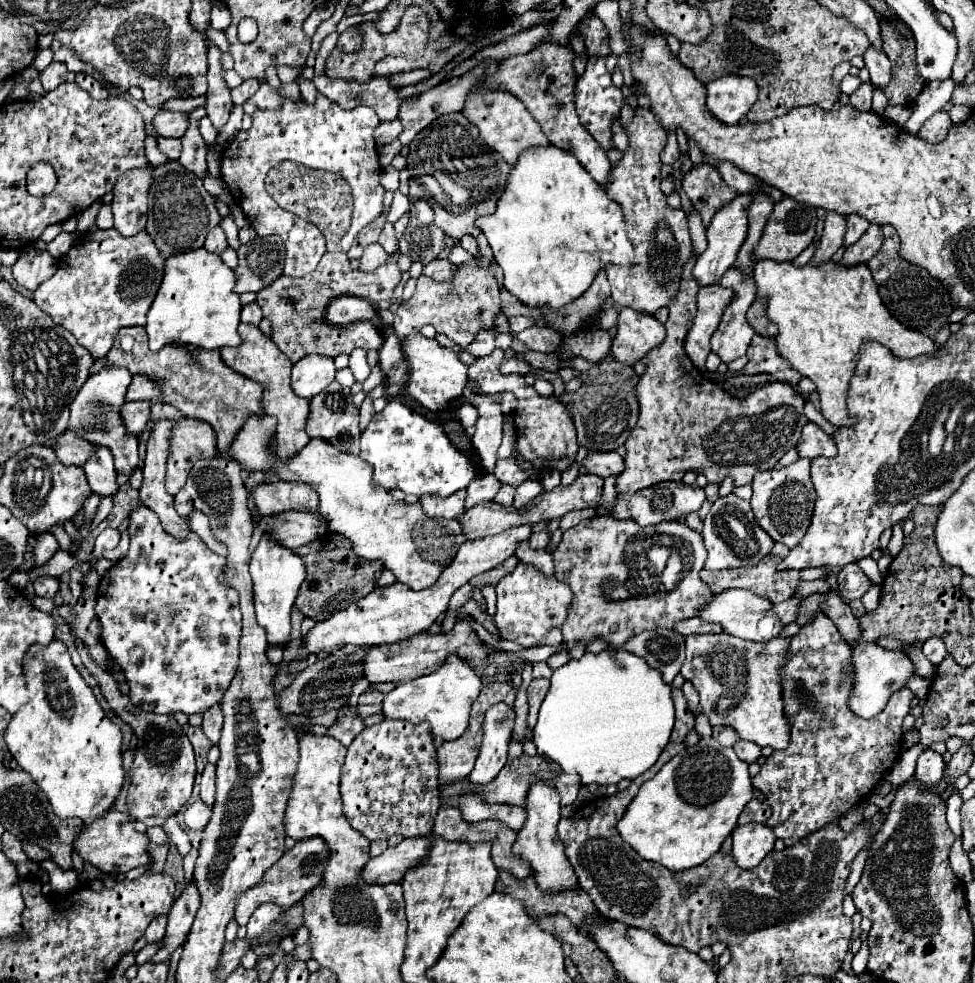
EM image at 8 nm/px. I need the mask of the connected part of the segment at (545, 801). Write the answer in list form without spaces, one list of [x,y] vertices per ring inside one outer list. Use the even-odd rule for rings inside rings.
[[[535,781],[529,789],[527,795],[527,819],[525,825],[517,831],[517,839],[513,843],[513,853],[525,861],[529,861],[529,865],[533,867],[533,877],[537,881],[537,885],[541,887],[541,891],[561,891],[565,887],[575,887],[577,879],[575,873],[569,865],[569,861],[565,859],[563,853],[563,843],[557,839],[557,821],[561,819],[559,815],[559,793],[545,785],[543,781]]]

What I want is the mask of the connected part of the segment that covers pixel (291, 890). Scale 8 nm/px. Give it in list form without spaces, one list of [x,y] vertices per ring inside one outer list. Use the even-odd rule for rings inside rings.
[[[311,837],[311,839],[305,839],[305,841],[297,841],[295,847],[285,851],[285,855],[265,873],[263,881],[257,887],[253,887],[253,891],[247,891],[245,895],[241,895],[241,899],[237,899],[235,921],[239,925],[247,925],[251,913],[263,903],[275,903],[281,909],[293,907],[293,903],[301,901],[301,897],[307,891],[311,891],[315,885],[319,885],[323,881],[323,873],[325,873],[327,863],[329,863],[329,849],[327,849],[327,845],[321,837]]]

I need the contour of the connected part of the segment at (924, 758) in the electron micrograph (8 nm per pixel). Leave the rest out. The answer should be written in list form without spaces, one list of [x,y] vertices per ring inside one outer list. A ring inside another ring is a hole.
[[[925,749],[919,759],[917,759],[917,767],[915,767],[915,779],[921,781],[923,785],[931,787],[935,785],[941,777],[943,777],[943,767],[945,767],[945,761],[939,753],[931,751],[931,749]]]

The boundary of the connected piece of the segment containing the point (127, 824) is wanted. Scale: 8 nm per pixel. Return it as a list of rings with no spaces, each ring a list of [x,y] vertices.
[[[117,809],[95,819],[93,825],[89,825],[85,833],[75,841],[75,849],[81,853],[81,857],[89,861],[91,865],[95,865],[97,869],[107,871],[107,873],[113,873],[113,869],[119,873],[127,873],[135,867],[149,867],[153,863],[153,857],[143,847],[145,845],[141,841],[141,833],[135,831],[133,821]]]

